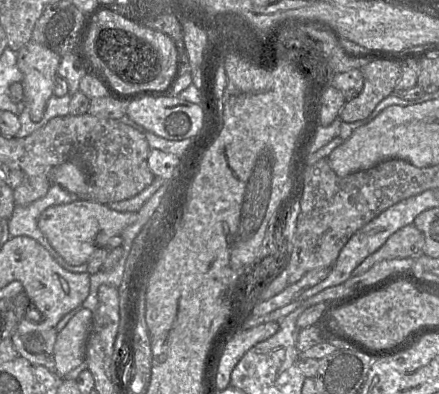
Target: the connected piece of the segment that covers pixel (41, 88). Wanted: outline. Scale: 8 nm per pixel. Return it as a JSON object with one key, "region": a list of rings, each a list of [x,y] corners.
{"region":[[[30,40],[17,52],[17,64],[23,73],[24,104],[32,121],[42,119],[49,98],[54,95],[61,56]]]}

